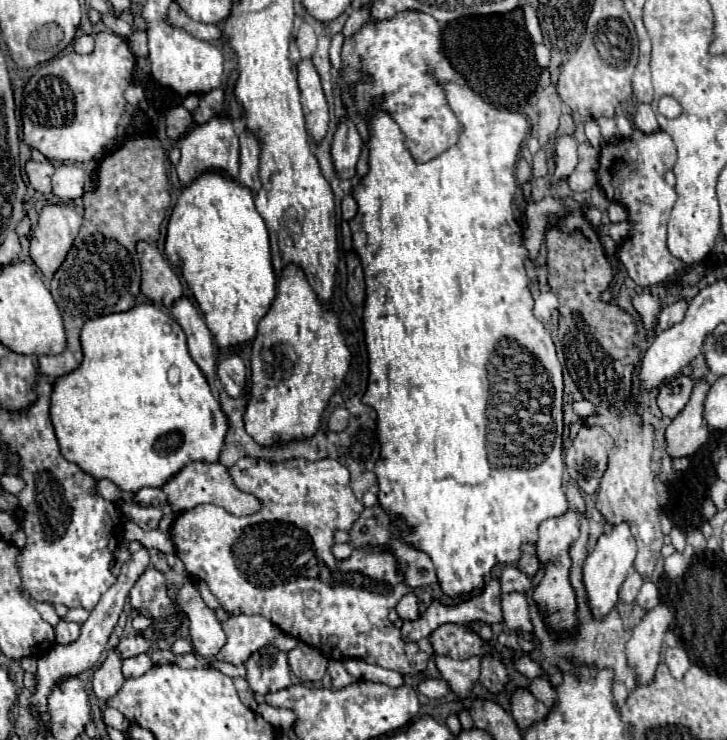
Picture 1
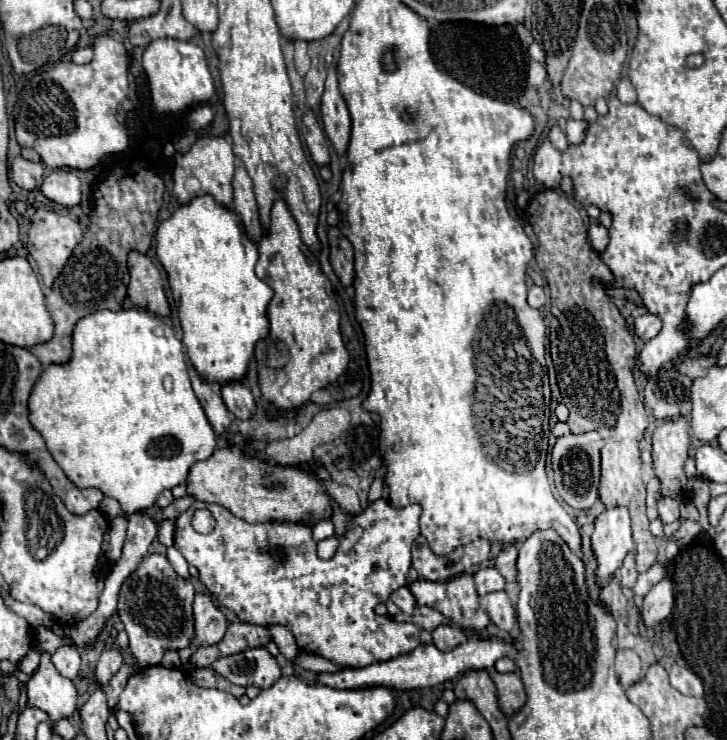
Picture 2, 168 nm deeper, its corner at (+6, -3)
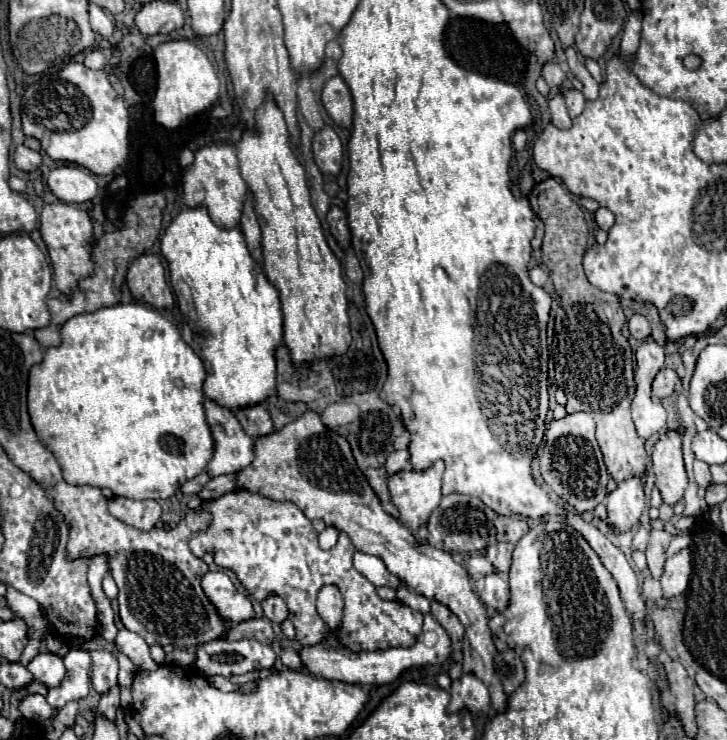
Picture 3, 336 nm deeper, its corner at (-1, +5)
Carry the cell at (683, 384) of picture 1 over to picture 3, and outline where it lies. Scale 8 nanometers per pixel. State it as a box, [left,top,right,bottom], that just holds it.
[652,368,678,398]

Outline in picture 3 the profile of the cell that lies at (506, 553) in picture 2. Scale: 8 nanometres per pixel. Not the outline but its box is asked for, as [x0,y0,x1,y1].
[484,542,514,572]

